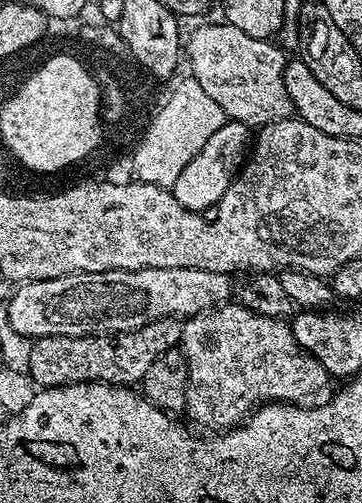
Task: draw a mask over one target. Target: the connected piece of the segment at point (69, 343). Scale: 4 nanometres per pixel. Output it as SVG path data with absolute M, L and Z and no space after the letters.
M163 317L160 321L152 321L131 333L115 335L97 335L95 337L71 337L70 335L50 335L37 337L30 347L30 367L27 371L29 378L37 381L37 386L51 387L54 385L73 385L79 381L105 381L107 385L122 385L136 387L141 384L146 371L154 363L160 353L167 349L177 348L184 336L184 321L174 317Z

